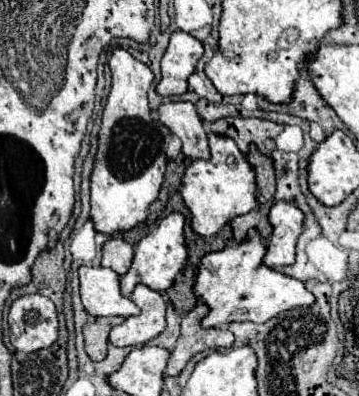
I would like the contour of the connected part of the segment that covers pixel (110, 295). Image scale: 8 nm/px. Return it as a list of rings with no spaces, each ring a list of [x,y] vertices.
[[[79,267],[81,301],[89,315],[139,315],[139,307],[119,293],[119,275],[107,267]]]

